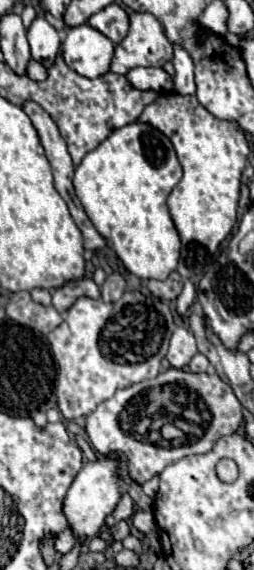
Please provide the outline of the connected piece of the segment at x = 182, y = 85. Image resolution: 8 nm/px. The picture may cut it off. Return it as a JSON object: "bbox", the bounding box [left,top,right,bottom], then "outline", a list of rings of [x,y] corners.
{"bbox":[175,43,195,95],"outline":[[[175,43],[175,91],[181,95],[195,95],[195,79],[193,79],[193,61],[189,53]]]}

